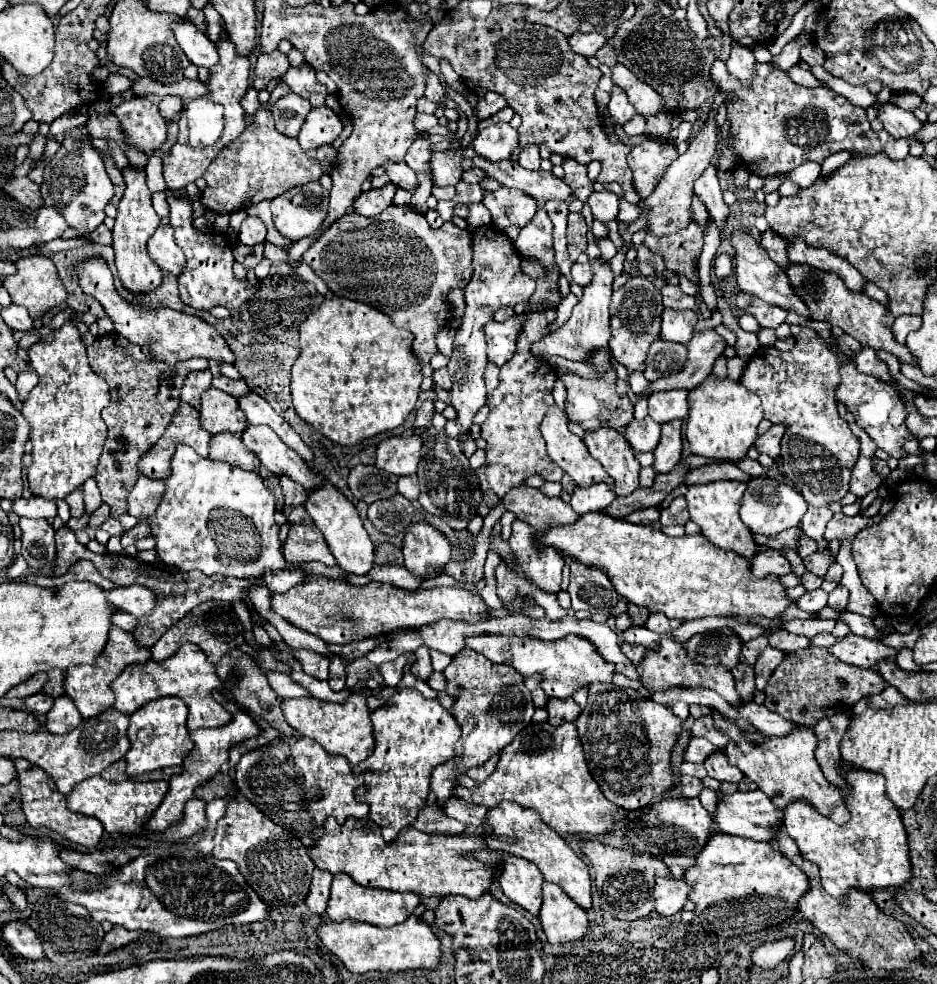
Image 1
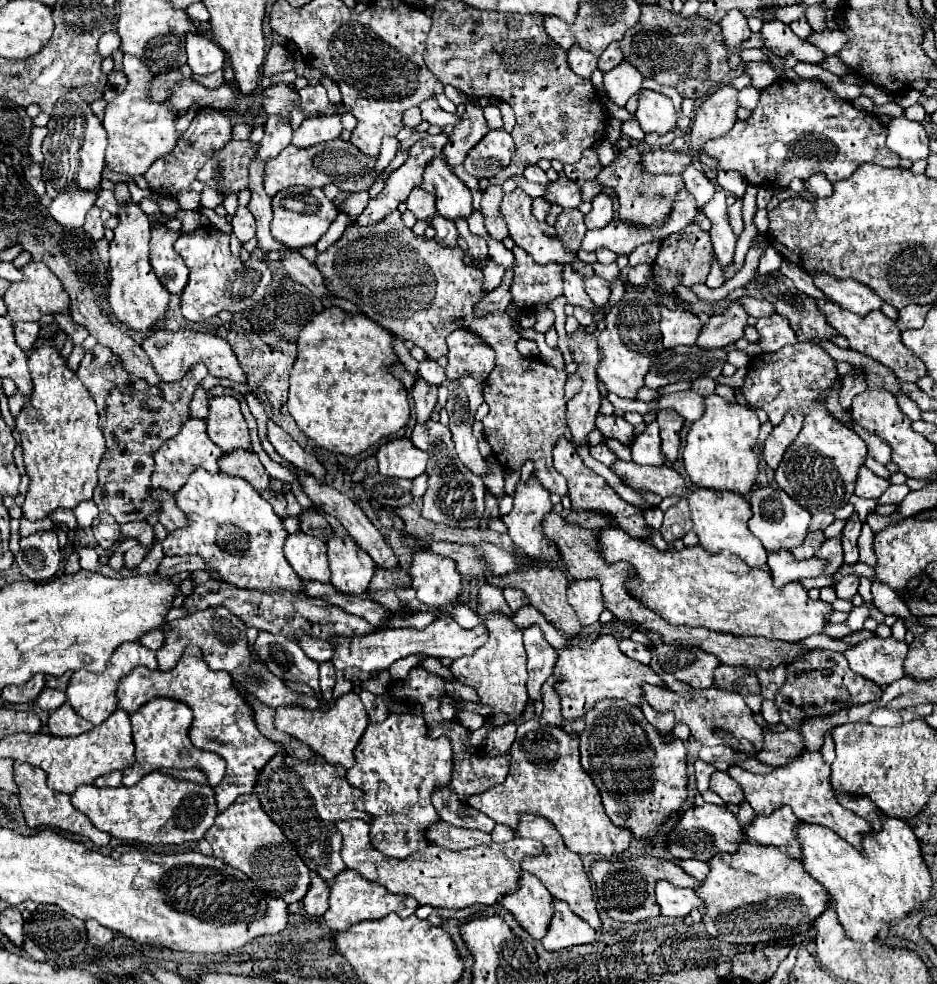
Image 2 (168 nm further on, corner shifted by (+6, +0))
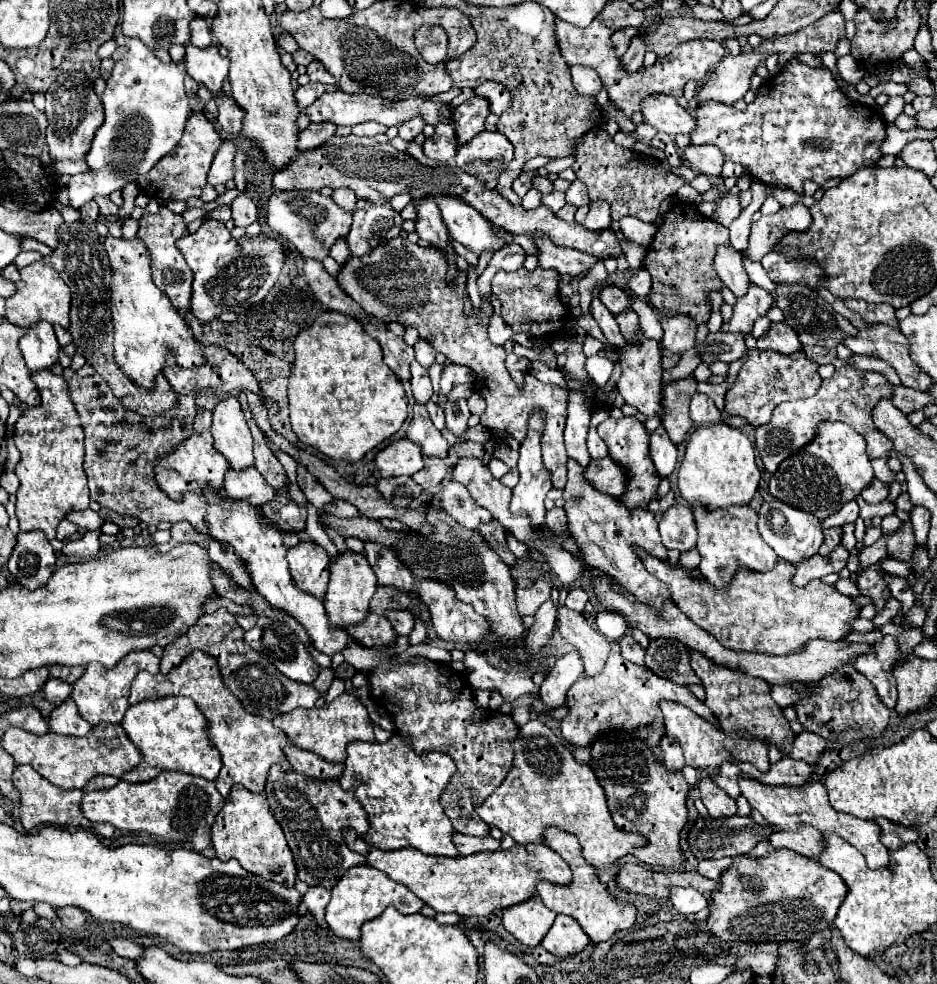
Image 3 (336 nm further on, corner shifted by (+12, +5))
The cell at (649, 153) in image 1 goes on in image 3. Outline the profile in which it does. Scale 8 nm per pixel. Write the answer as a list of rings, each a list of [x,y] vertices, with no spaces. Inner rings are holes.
[[[702,145],[702,147],[688,147],[684,149],[684,159],[690,161],[690,167],[694,171],[700,171],[710,177],[722,175],[722,165],[726,161],[724,153],[714,145]]]

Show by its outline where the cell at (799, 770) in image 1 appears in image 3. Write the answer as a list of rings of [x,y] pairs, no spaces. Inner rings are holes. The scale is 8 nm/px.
[[[740,779],[740,791],[748,799],[752,809],[756,809],[774,829],[796,831],[802,823],[806,823],[822,833],[838,835],[850,845],[854,845],[866,857],[866,863],[870,869],[884,869],[890,863],[888,849],[880,841],[878,823],[876,821],[868,823],[866,819],[862,821],[852,815],[840,815],[838,811],[834,811],[832,805],[828,803],[826,787],[820,781],[808,781],[804,787],[772,787],[772,785],[762,785],[758,781],[752,781],[752,779]]]

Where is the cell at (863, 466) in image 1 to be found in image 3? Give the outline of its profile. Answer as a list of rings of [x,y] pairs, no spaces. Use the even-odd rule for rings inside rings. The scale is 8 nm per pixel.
[[[874,479],[872,487],[866,487],[862,491],[862,497],[864,497],[866,503],[882,503],[888,497],[888,485],[882,483],[882,481],[878,481],[878,479]]]

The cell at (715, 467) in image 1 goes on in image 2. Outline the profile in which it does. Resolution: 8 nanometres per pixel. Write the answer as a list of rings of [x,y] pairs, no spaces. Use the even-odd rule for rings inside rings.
[[[622,462],[614,464],[614,472],[634,490],[646,488],[654,494],[666,496],[680,496],[686,490],[686,480],[678,474],[672,466],[640,466],[636,462]]]

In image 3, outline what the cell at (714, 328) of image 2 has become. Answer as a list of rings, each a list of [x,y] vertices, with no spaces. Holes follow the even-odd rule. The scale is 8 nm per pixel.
[[[750,285],[750,291],[744,299],[738,299],[738,303],[734,305],[734,315],[728,323],[722,325],[722,331],[730,331],[730,333],[752,333],[752,325],[758,317],[764,317],[774,305],[774,297],[758,287],[758,285]]]

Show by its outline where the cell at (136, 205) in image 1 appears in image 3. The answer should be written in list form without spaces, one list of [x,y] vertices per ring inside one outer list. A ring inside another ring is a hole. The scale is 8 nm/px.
[[[106,237],[104,247],[114,269],[110,287],[110,311],[114,321],[114,361],[124,375],[138,387],[150,391],[156,385],[156,375],[166,367],[166,357],[172,353],[176,365],[194,369],[206,363],[202,345],[196,341],[184,315],[176,311],[168,297],[152,283],[148,249],[140,239],[114,239]]]

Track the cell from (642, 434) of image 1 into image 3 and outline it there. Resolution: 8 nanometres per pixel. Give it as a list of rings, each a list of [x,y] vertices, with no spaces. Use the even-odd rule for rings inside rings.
[[[658,427],[650,435],[650,451],[652,461],[656,463],[656,471],[660,471],[662,477],[668,477],[678,463],[678,447],[670,441],[664,427]]]

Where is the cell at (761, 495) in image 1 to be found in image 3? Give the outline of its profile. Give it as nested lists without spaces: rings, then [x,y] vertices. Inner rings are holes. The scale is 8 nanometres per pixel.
[[[776,499],[764,501],[760,511],[760,521],[758,521],[758,531],[762,539],[776,551],[776,555],[784,561],[790,563],[802,563],[810,557],[814,557],[824,543],[824,531],[820,525],[820,519],[806,511],[796,511],[794,507],[788,507],[786,503],[778,503]]]

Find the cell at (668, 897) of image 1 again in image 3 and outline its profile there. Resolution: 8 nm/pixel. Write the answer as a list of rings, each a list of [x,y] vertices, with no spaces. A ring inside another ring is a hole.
[[[676,887],[672,889],[670,893],[670,901],[674,905],[674,909],[682,915],[690,915],[690,913],[698,913],[700,909],[706,907],[706,899],[700,891],[696,889],[682,889],[682,887]]]

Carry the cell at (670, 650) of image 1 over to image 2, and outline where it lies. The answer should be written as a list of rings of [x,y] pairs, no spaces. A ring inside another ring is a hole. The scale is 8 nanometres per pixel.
[[[642,684],[642,692],[644,698],[650,706],[654,706],[660,712],[672,710],[676,714],[676,720],[684,722],[690,726],[692,736],[696,736],[702,744],[706,746],[716,746],[716,744],[724,744],[718,736],[712,734],[714,728],[722,728],[732,732],[738,740],[746,738],[754,744],[754,748],[762,748],[762,728],[754,722],[752,718],[752,710],[746,706],[744,698],[738,692],[726,692],[722,688],[704,688],[704,690],[690,690],[690,692],[674,692],[668,686],[654,686],[654,684]]]

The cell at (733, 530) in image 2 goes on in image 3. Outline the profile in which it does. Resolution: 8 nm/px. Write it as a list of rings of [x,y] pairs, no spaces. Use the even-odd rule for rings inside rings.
[[[696,507],[694,519],[698,525],[698,551],[702,555],[698,569],[716,589],[726,587],[738,569],[770,571],[778,565],[778,555],[758,533],[758,515],[754,509],[730,507],[726,511],[704,511],[704,507]]]

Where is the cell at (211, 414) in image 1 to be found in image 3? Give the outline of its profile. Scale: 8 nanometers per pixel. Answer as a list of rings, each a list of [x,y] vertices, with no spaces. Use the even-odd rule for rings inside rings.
[[[228,397],[216,405],[210,433],[214,447],[228,459],[232,469],[244,471],[254,465],[250,427],[236,397]]]

